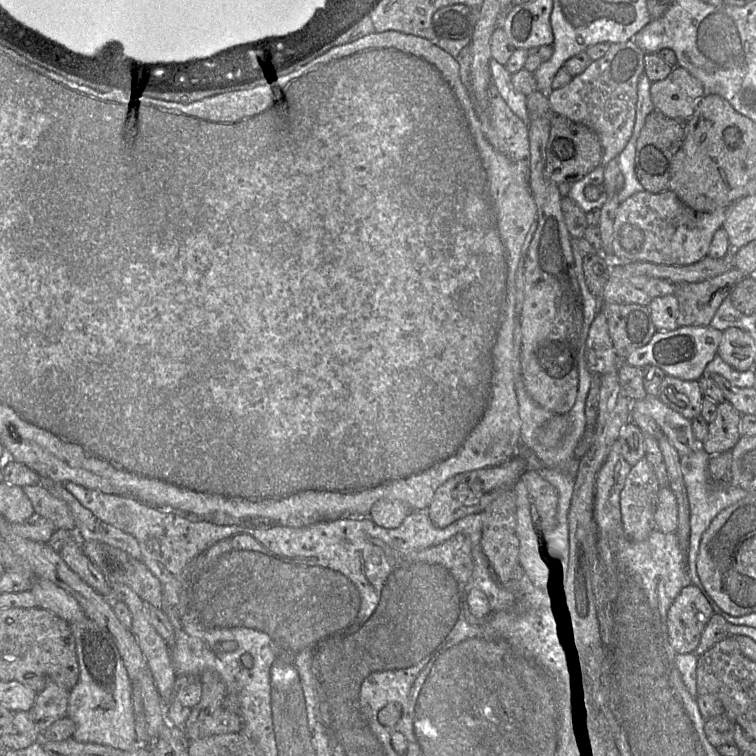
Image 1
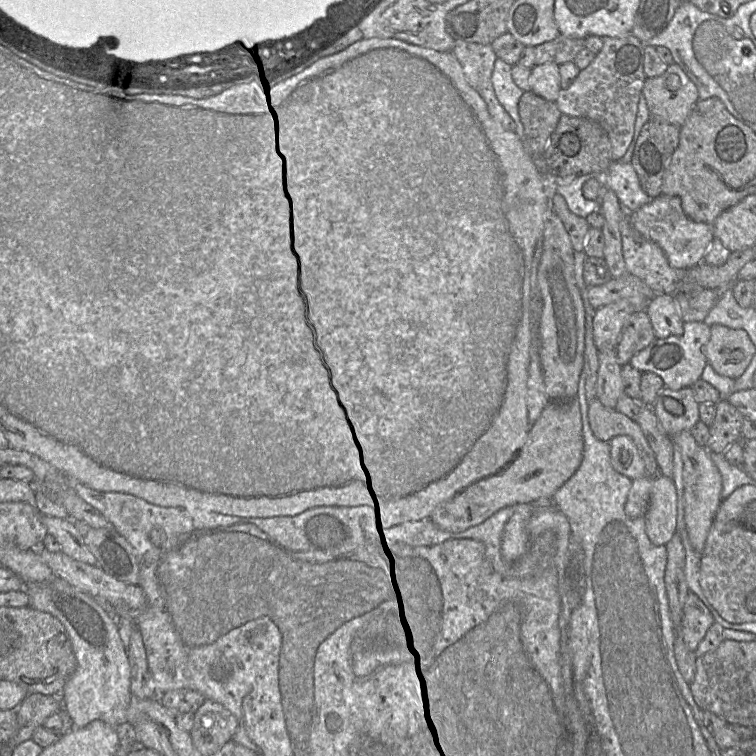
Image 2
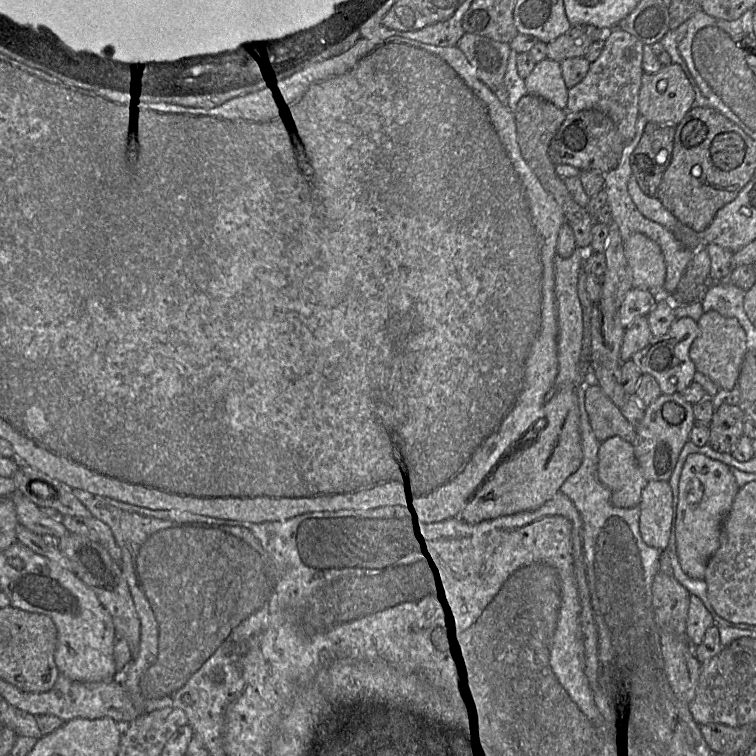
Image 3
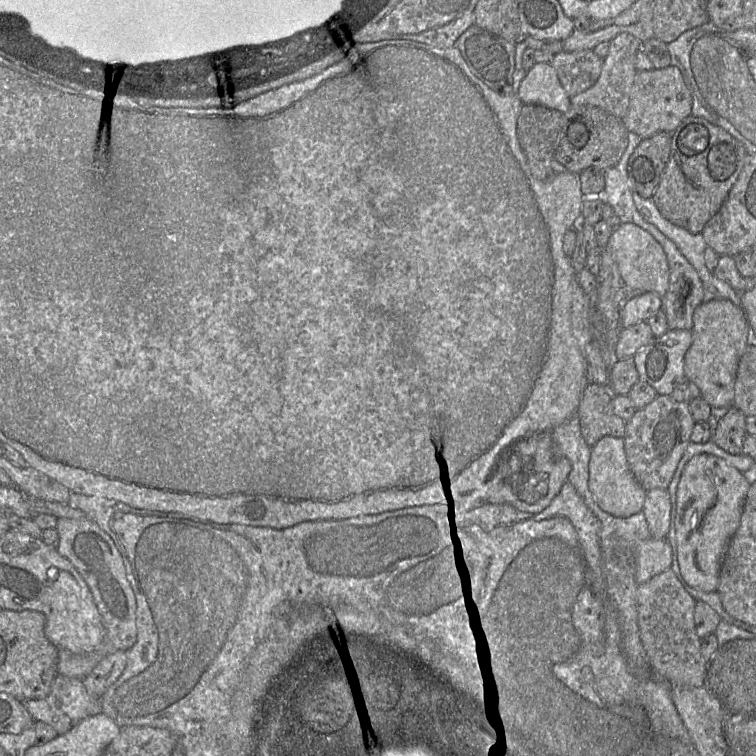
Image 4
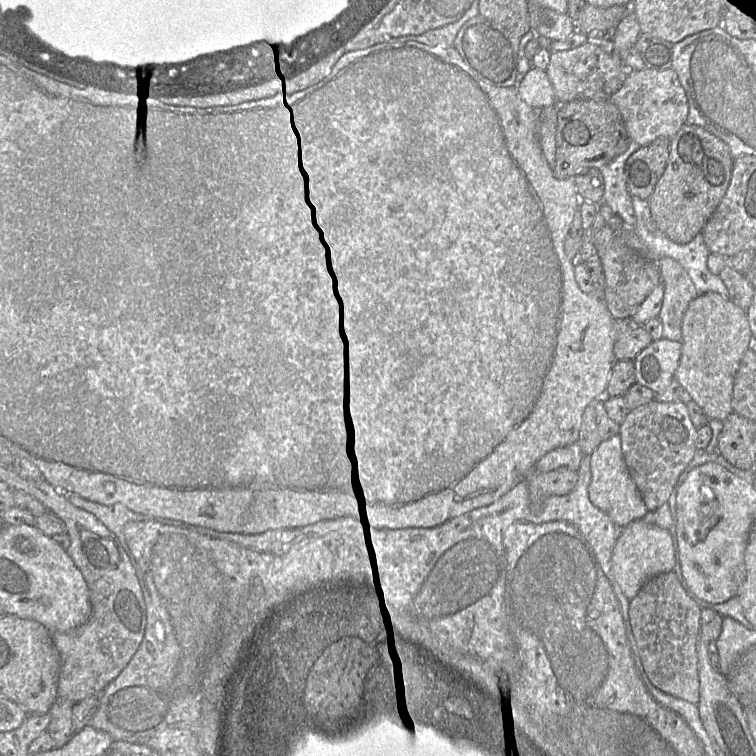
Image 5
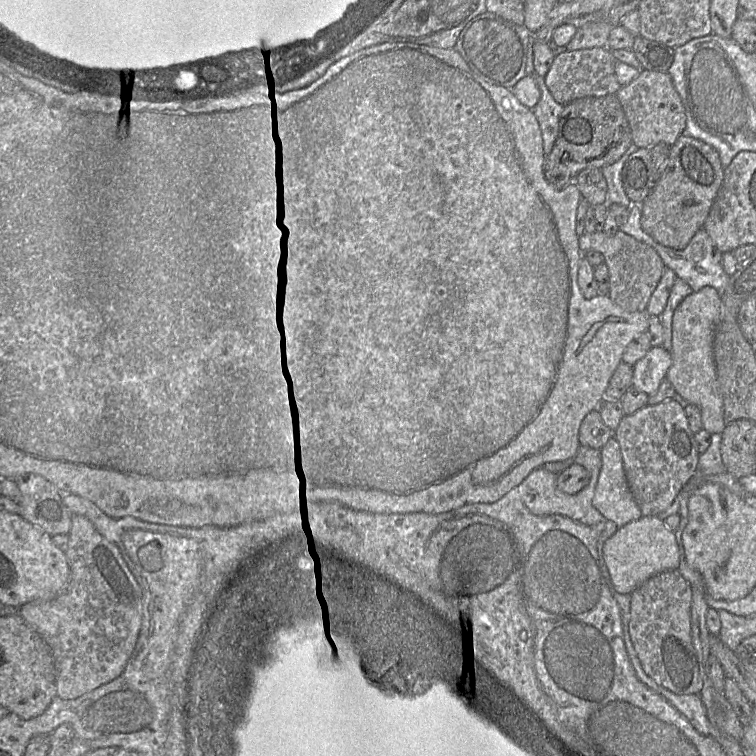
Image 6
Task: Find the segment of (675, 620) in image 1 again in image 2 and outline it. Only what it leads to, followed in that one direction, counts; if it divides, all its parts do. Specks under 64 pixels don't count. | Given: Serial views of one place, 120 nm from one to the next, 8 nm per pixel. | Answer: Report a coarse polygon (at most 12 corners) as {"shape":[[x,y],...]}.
{"shape":[[694,593],[683,607],[681,634],[695,652],[713,616]]}

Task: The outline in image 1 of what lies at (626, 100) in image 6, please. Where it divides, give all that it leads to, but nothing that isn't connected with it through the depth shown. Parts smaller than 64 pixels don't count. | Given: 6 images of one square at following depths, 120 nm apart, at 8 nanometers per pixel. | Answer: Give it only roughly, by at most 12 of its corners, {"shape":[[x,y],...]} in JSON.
{"shape":[[677,65],[651,83],[656,110],[687,121],[705,91]]}

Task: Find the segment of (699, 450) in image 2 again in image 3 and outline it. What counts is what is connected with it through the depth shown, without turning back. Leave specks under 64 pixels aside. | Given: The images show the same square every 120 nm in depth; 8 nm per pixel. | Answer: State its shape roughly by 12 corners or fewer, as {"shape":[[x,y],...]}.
{"shape":[[687,456],[676,549],[704,580],[739,488],[728,465]]}

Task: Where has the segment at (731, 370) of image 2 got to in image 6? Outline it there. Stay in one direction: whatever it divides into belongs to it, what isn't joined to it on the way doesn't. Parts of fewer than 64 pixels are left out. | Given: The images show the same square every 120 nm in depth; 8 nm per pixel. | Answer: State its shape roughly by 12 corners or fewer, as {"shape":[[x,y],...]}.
{"shape":[[704,287],[677,307],[666,379],[700,409],[727,424],[713,352],[721,294]]}

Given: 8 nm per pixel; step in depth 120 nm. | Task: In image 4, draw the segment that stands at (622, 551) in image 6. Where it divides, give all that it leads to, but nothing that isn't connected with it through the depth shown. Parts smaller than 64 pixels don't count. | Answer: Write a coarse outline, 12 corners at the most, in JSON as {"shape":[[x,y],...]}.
{"shape":[[666,539],[635,547],[635,580],[643,584],[670,568]]}

